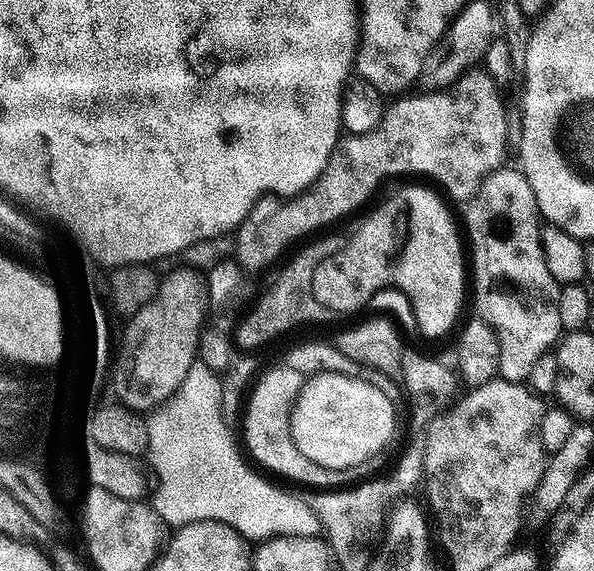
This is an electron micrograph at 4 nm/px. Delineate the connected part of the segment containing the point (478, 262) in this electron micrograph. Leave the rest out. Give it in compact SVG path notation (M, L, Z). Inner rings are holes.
M501 166L495 172L490 172L483 180L482 184L476 190L474 196L471 197L467 208L467 228L465 224L465 232L471 235L471 244L469 240L469 264L475 267L475 308L478 315L486 324L495 329L497 338L499 339L499 376L509 382L526 381L529 370L533 370L533 365L537 363L537 358L541 358L541 354L552 351L556 347L557 341L560 339L563 327L561 326L561 314L555 312L553 297L557 292L557 285L553 274L549 274L549 266L545 266L545 254L543 253L543 234L541 231L541 217L539 207L533 198L533 190L529 186L529 182L523 176L522 171L518 167L507 168Z

